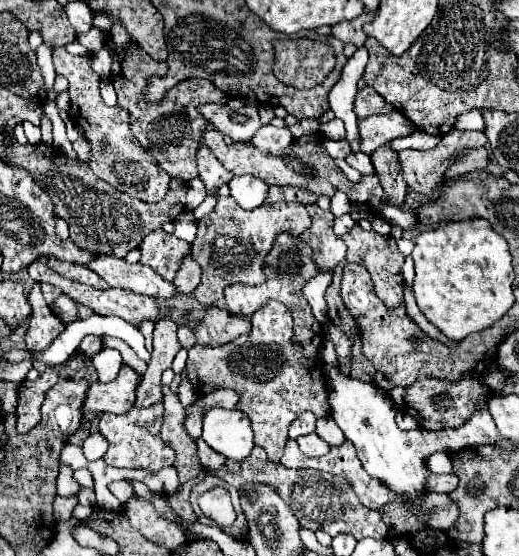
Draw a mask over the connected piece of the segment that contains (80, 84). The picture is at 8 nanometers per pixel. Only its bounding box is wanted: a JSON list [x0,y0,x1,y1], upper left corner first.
[53,47,171,203]

